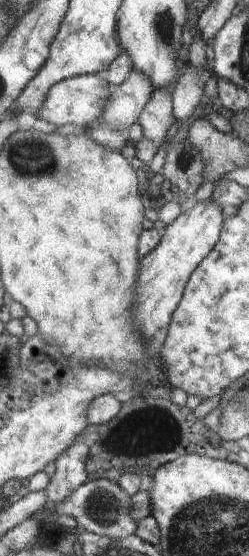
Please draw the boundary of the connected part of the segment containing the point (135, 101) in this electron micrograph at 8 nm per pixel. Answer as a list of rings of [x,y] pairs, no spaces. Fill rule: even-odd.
[[[139,71],[132,72],[122,85],[112,88],[111,101],[103,117],[87,129],[111,125],[115,130],[130,131],[140,121],[156,90],[151,77]]]

